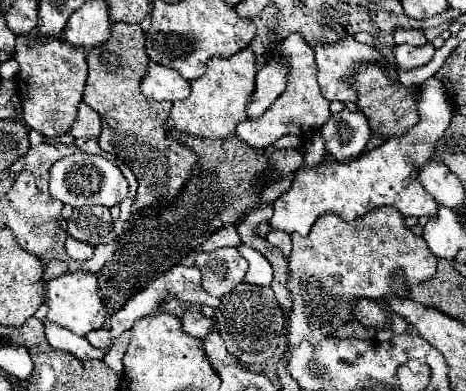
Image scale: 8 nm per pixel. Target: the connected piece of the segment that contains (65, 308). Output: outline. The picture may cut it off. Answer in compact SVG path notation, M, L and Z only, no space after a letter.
M68 271L52 281L46 283L46 303L50 307L46 319L58 323L64 329L70 329L72 333L84 337L86 333L94 329L102 329L106 323L108 307L104 305L100 295L94 295L94 275L88 275L84 271Z

